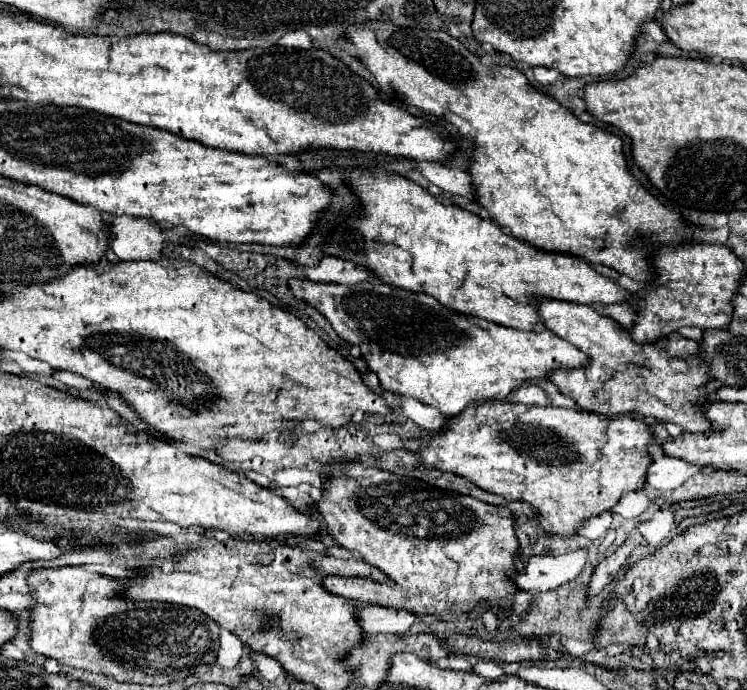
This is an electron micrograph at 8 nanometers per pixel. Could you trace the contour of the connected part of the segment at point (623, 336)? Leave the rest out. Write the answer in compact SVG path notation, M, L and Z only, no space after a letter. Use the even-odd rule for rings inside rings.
M534 298L534 308L538 310L544 328L574 344L590 358L584 368L560 368L560 372L550 376L550 382L554 382L560 392L570 396L582 410L604 416L638 412L662 422L674 422L682 430L690 432L712 430L700 410L700 404L708 400L702 386L710 380L710 376L708 368L692 356L698 352L698 344L694 340L676 332L676 336L668 336L668 340L660 340L660 344L638 344L630 338L628 330L612 318L598 314L592 306L552 298ZM672 358L686 358L690 360L690 366L670 366L668 360Z

